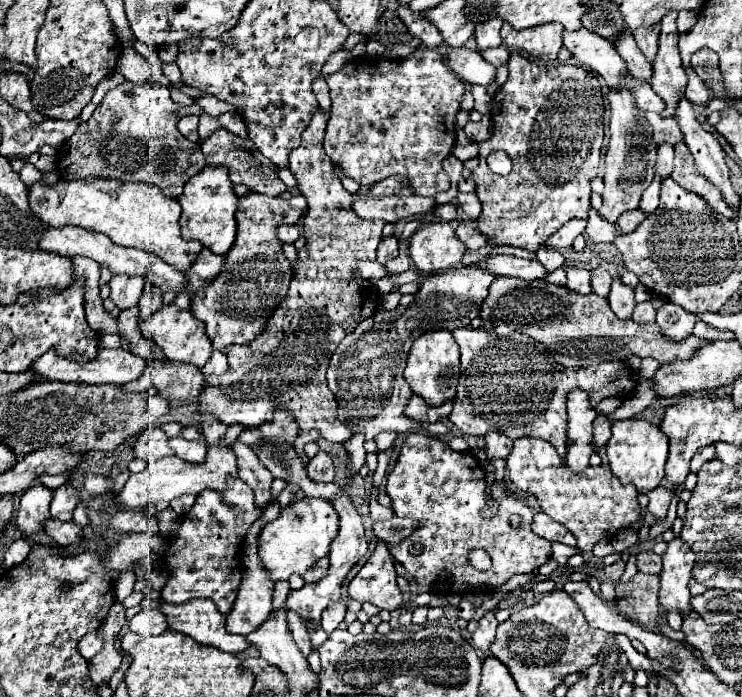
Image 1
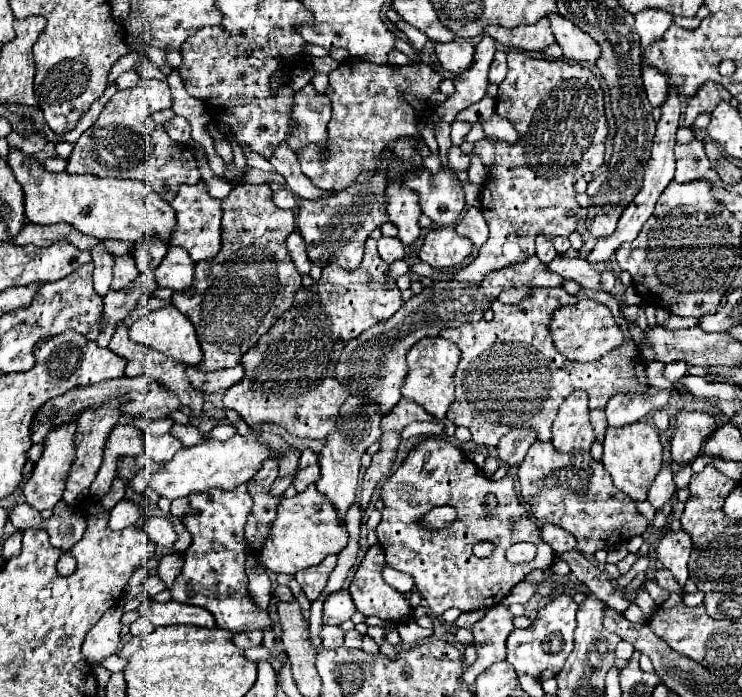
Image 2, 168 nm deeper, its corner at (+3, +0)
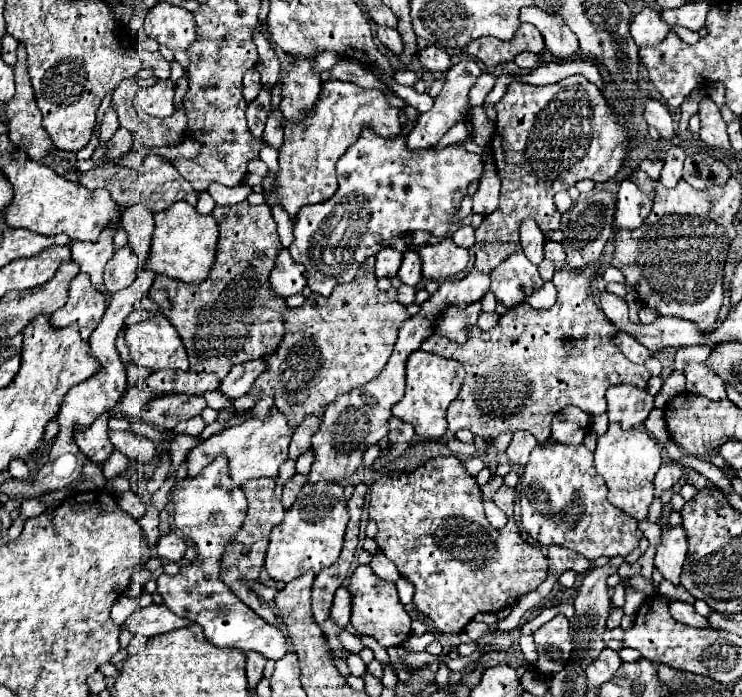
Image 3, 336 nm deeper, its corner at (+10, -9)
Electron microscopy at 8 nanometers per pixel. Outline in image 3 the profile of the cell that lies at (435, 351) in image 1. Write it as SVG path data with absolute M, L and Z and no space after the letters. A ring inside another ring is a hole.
M424 350L412 352L406 362L406 394L398 404L394 404L392 414L404 422L410 422L420 436L440 438L446 432L448 404L458 396L464 376L466 372L456 360L448 360Z

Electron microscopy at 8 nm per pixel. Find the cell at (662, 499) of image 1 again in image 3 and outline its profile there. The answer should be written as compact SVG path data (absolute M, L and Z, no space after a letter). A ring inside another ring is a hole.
M678 462L662 464L654 478L654 498L660 498L666 490L670 490L682 478L682 468Z

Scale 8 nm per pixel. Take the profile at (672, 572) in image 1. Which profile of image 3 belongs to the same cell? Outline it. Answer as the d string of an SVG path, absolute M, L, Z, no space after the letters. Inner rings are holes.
M680 526L664 528L662 542L656 548L654 566L662 572L662 576L666 580L670 580L674 586L678 586L686 554L688 554L688 544L686 544L684 530Z

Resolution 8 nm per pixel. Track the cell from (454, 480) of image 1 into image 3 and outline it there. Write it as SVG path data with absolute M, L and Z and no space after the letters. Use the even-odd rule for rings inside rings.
M458 456L430 458L414 472L374 478L368 508L370 518L378 524L378 534L374 540L384 556L396 564L400 576L414 584L416 608L426 614L440 632L462 632L478 612L498 612L508 608L520 596L538 588L546 580L548 558L538 544L530 544L522 538L514 520L514 500L516 488L504 484L498 490L498 506L508 516L508 524L502 530L492 528L482 508L480 486L476 484L476 478L462 468Z

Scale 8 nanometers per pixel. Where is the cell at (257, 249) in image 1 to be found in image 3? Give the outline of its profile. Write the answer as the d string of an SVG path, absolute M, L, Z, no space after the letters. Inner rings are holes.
M240 202L234 206L216 206L212 216L218 222L220 238L208 280L194 286L160 276L150 292L150 298L158 304L160 312L178 330L190 358L190 370L150 374L138 382L138 386L126 390L120 402L108 410L110 416L136 418L144 410L146 402L158 394L204 394L208 390L216 390L234 364L262 358L282 342L282 314L288 306L280 296L272 296L272 288L268 288L268 276L282 244L268 204L252 206L248 202Z

